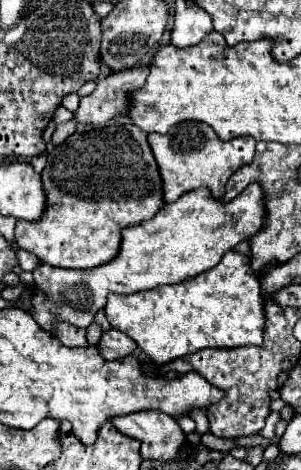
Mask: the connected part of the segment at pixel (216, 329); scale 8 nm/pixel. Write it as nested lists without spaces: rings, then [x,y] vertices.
[[[230,250],[224,254],[220,264],[206,274],[192,278],[190,282],[182,282],[178,286],[162,286],[146,292],[134,292],[130,296],[110,294],[104,314],[112,328],[126,332],[138,348],[150,356],[156,366],[168,364],[170,360],[194,354],[204,348],[234,348],[248,344],[262,344],[264,332],[264,302],[260,294],[260,278],[250,270],[250,256]]]

